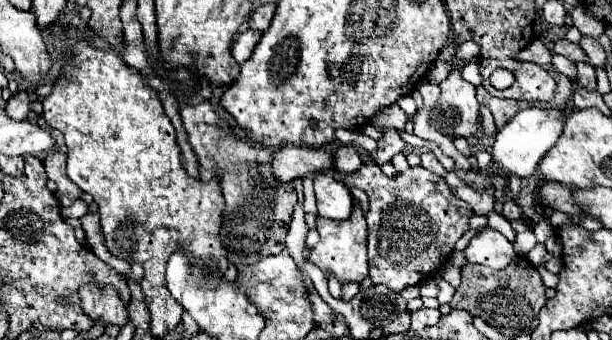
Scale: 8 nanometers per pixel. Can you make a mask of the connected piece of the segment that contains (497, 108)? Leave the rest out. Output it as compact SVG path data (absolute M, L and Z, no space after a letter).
M482 85L476 88L476 96L482 105L485 105L494 113L494 119L496 119L496 127L502 129L510 119L512 115L518 113L518 109L526 109L530 105L536 105L536 103L520 103L520 101L514 101L514 99L496 99L496 97L490 95Z

